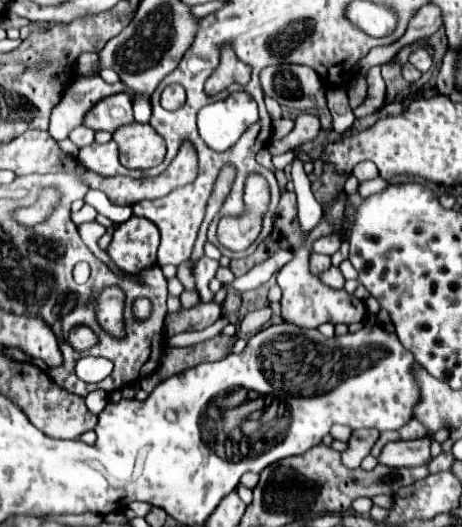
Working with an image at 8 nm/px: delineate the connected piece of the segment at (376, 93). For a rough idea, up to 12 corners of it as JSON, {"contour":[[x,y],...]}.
{"contour":[[370,71],[368,97],[353,109],[356,118],[378,111],[386,103],[386,85],[380,71]]}

